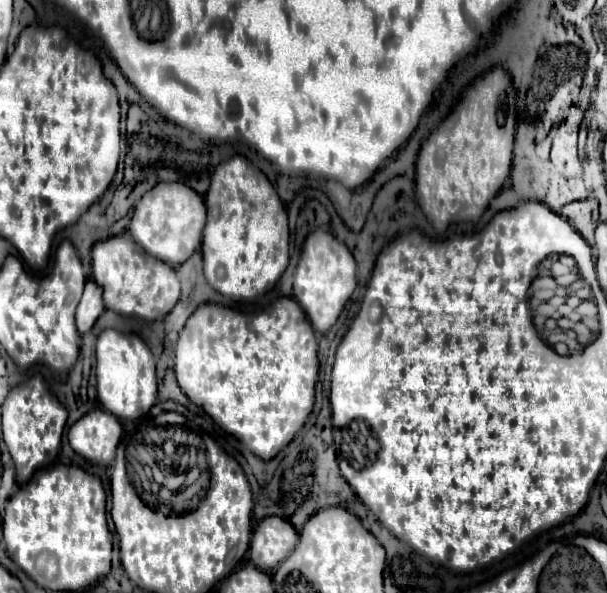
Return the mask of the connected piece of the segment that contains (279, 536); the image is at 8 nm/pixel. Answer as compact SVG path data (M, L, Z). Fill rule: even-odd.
M269 516L253 532L249 558L259 570L273 572L293 552L297 540L297 530L287 520Z

